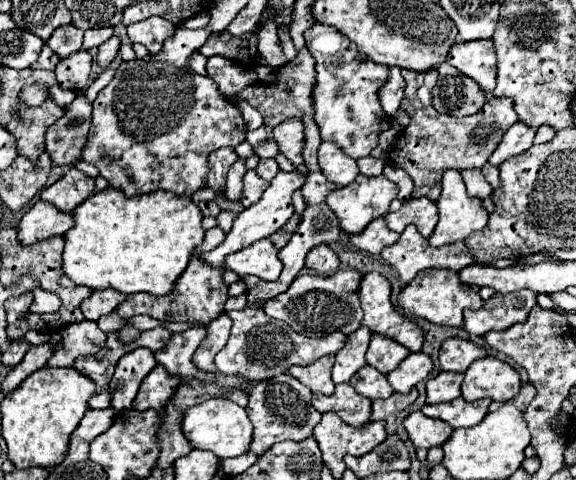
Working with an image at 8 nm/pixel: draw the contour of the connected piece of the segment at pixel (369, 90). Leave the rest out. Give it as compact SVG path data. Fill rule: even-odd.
M314 23L304 33L306 47L316 59L316 85L312 89L314 121L320 127L322 141L334 141L348 157L370 155L378 145L380 131L390 127L390 119L380 107L378 87L388 77L388 67L360 57L356 47L334 27Z

